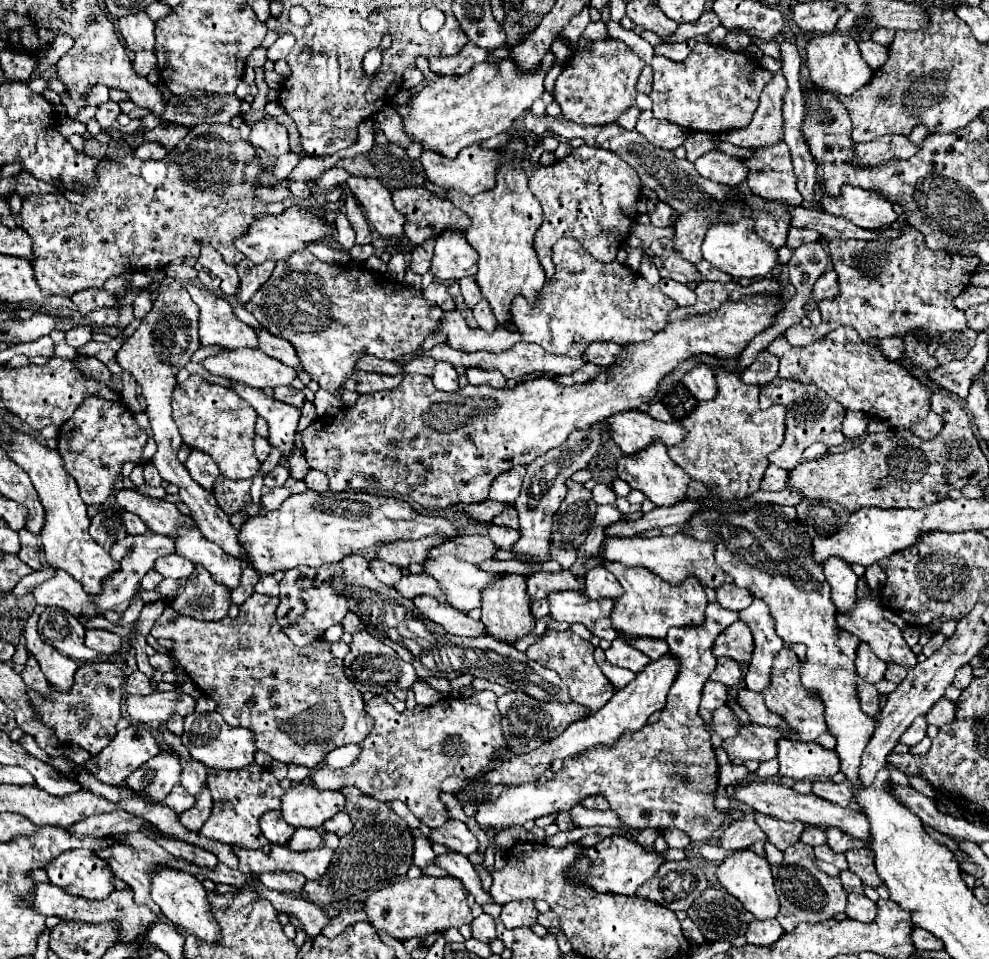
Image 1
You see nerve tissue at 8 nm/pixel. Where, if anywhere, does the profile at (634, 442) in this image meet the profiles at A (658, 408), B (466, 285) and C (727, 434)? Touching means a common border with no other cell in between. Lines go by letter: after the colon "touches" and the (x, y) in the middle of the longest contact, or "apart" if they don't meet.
A: touches (658, 419)
B: apart
C: touches (683, 438)

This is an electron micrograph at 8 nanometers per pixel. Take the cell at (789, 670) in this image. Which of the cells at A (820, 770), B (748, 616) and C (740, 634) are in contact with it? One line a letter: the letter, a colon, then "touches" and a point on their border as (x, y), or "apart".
A: touches (801, 741)
B: touches (771, 668)
C: apart

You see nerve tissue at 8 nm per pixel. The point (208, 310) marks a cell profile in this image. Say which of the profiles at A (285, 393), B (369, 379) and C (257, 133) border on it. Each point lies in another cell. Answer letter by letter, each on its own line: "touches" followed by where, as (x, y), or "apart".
A: apart
B: apart
C: apart

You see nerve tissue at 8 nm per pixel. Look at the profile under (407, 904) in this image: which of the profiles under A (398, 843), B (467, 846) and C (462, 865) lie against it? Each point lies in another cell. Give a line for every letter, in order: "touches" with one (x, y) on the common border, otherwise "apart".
A: touches (387, 884)
B: apart
C: touches (458, 879)

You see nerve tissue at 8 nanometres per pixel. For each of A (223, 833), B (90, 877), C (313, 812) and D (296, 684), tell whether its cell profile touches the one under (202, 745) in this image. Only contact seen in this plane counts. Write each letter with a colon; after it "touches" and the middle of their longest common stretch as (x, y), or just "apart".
A: touches (230, 769)
B: apart
C: apart
D: touches (238, 726)

